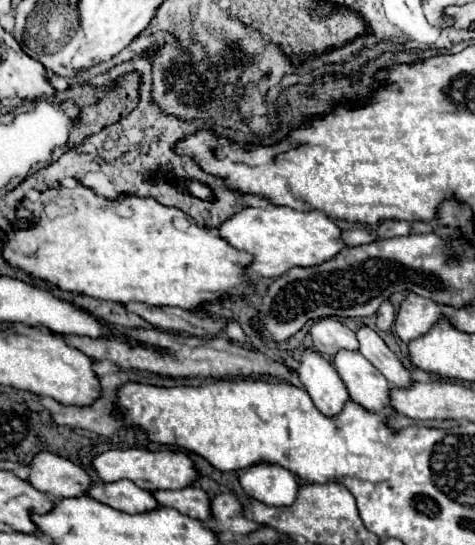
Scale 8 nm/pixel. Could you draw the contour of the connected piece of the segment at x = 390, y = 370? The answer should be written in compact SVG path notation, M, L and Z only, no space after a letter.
M361 326L357 330L359 340L359 352L397 388L409 388L413 386L413 372L403 366L403 362L387 348L387 344L381 340L381 336L369 328Z

